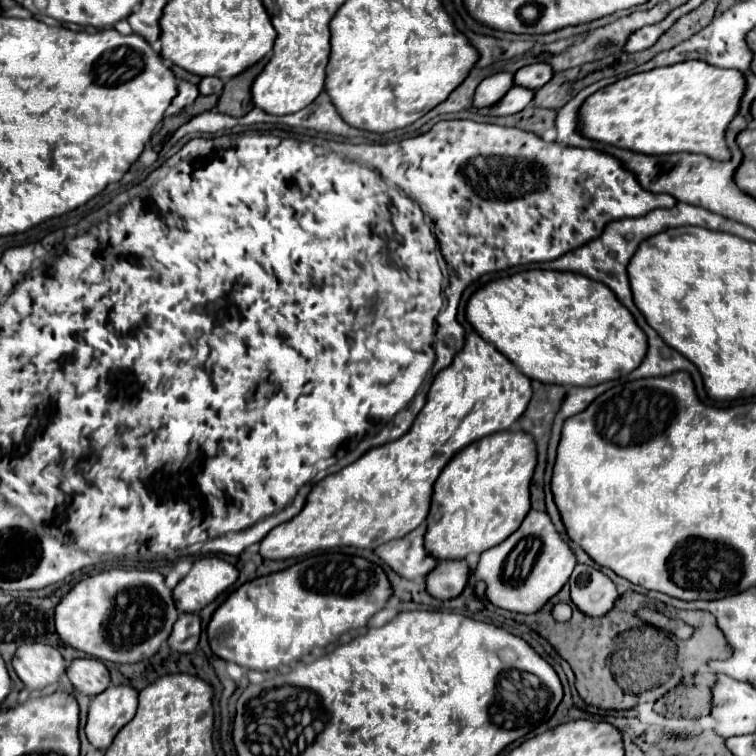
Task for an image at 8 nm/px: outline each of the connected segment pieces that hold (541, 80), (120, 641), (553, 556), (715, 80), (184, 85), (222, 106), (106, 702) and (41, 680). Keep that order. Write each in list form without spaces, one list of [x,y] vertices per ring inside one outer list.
[[[534,63],[534,65],[528,65],[514,73],[514,85],[536,91],[536,89],[544,87],[552,79],[552,75],[554,75],[554,71],[548,63]]]
[[[108,569],[94,577],[86,577],[76,583],[54,609],[54,623],[62,643],[94,659],[112,663],[138,663],[150,659],[166,639],[172,651],[194,651],[202,633],[200,617],[192,613],[182,613],[178,621],[176,617],[178,611],[164,577],[158,571],[138,569]]]
[[[532,509],[518,531],[480,555],[474,575],[486,583],[486,599],[494,607],[532,615],[558,595],[558,591],[568,583],[574,565],[576,557],[554,529],[550,517],[544,511]]]
[[[704,61],[658,67],[624,77],[590,95],[578,111],[578,131],[592,141],[644,155],[688,151],[728,161],[724,131],[738,113],[744,87],[746,81],[740,71],[712,67]]]
[[[180,81],[180,83],[178,83],[178,95],[174,97],[172,105],[174,105],[176,109],[184,109],[186,105],[194,103],[194,99],[196,99],[198,95],[200,95],[200,93],[198,93],[198,87],[196,87],[196,85],[192,85],[192,83],[188,83],[188,81]]]
[[[262,59],[256,65],[252,65],[250,69],[246,69],[244,73],[240,73],[238,77],[230,79],[224,85],[224,91],[218,99],[216,111],[232,115],[232,117],[242,117],[248,111],[252,111],[254,105],[252,105],[252,99],[250,99],[250,85],[258,77],[258,73],[264,69],[266,63],[268,63],[268,59]]]
[[[128,685],[108,687],[104,693],[94,697],[86,721],[86,737],[90,745],[106,751],[116,733],[136,715],[136,709],[138,693]]]
[[[44,643],[20,645],[12,665],[28,691],[44,689],[46,685],[60,681],[66,673],[66,661],[60,651]]]

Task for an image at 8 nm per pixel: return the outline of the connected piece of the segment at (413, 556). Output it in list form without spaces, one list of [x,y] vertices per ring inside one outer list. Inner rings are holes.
[[[420,525],[408,537],[388,541],[374,549],[376,557],[380,557],[394,573],[410,581],[422,581],[428,571],[436,567],[436,559],[428,557],[424,551],[424,533],[426,525]]]

